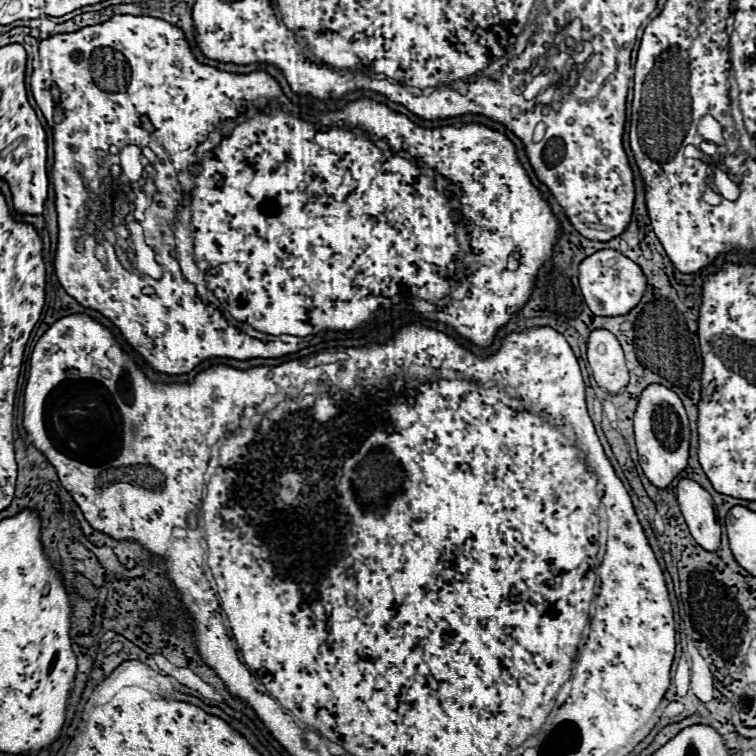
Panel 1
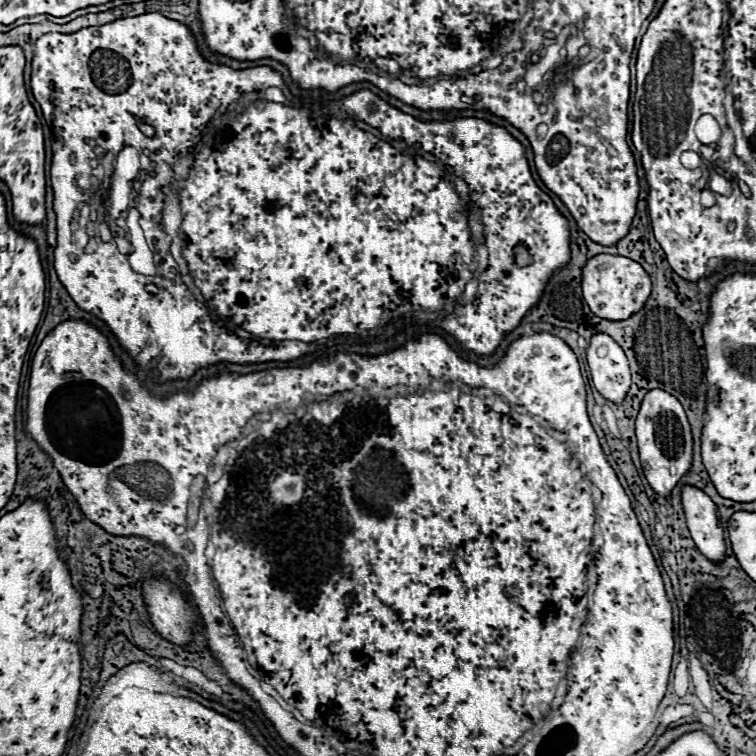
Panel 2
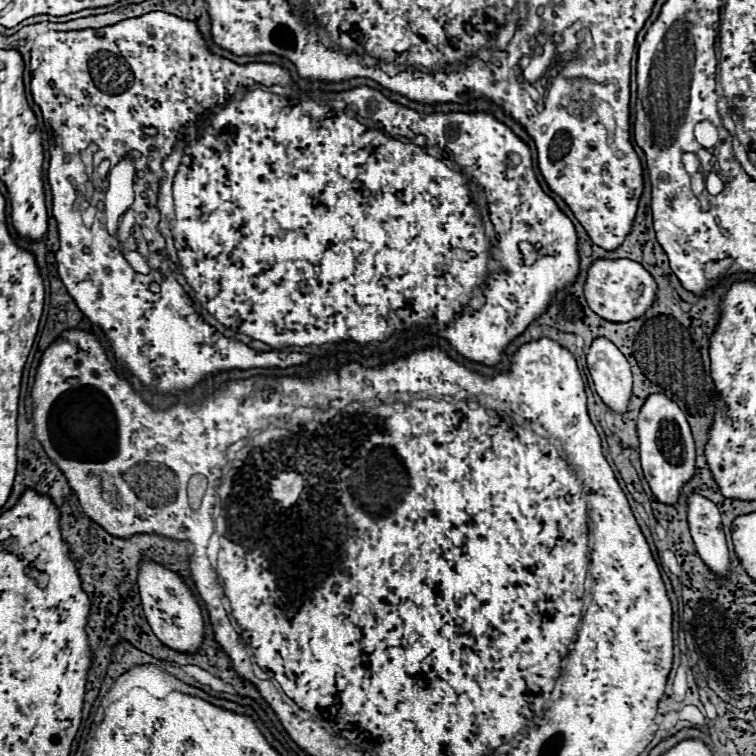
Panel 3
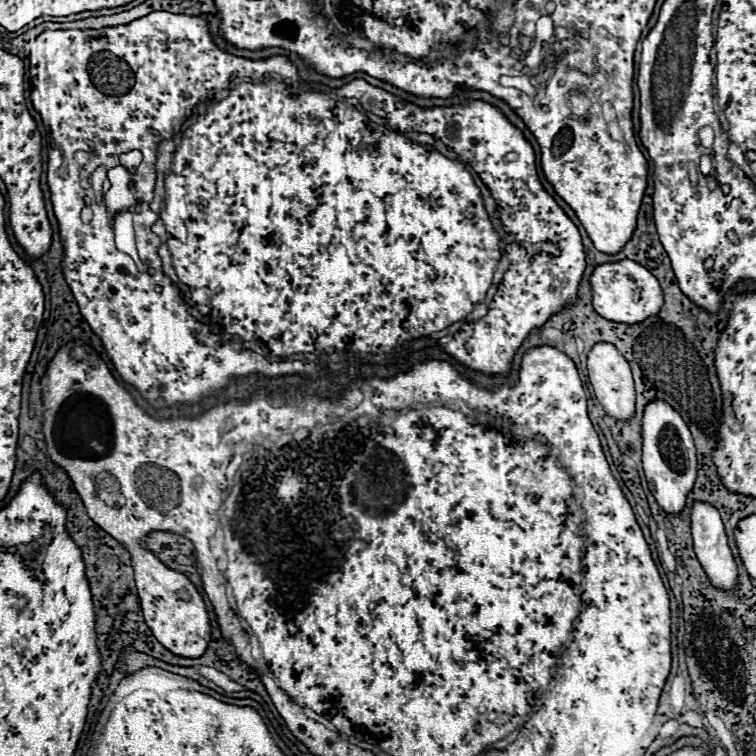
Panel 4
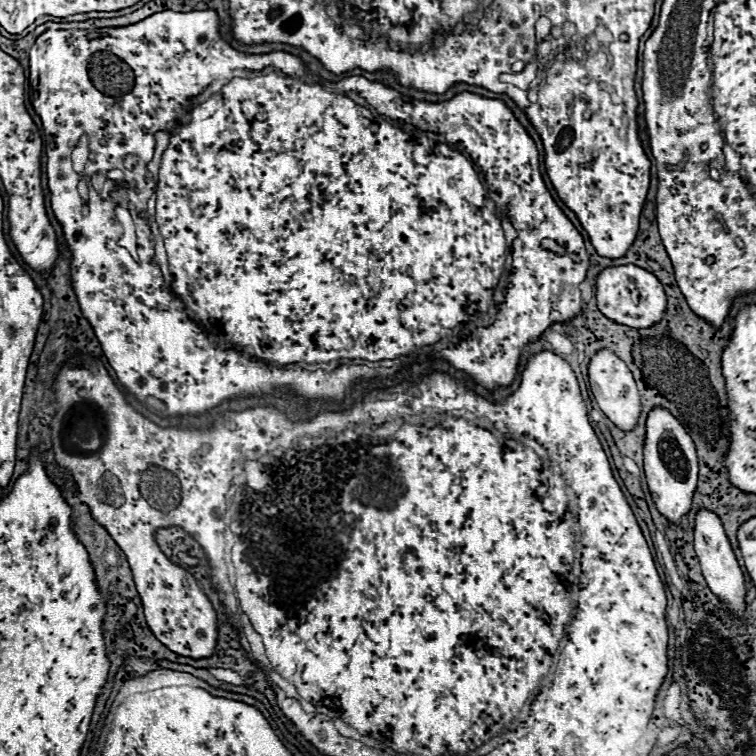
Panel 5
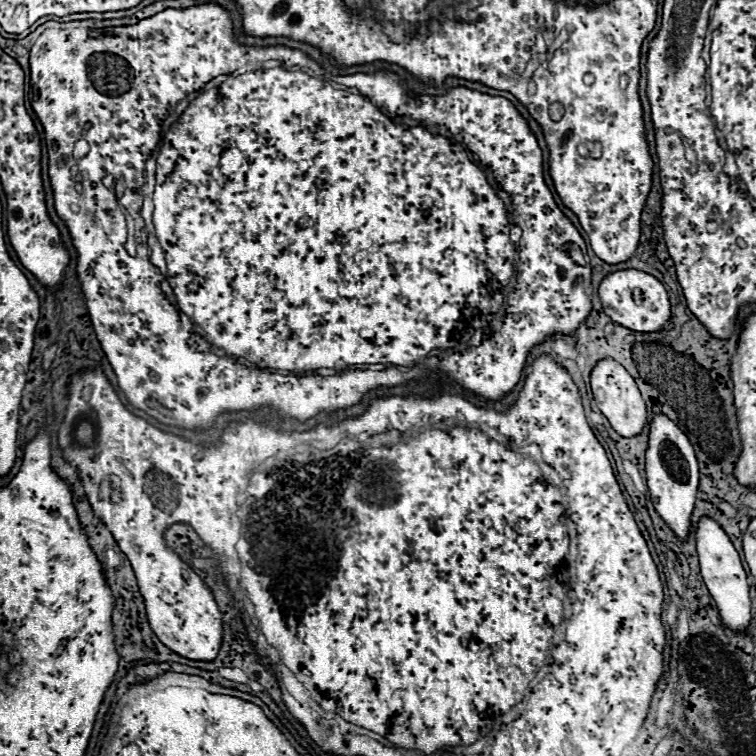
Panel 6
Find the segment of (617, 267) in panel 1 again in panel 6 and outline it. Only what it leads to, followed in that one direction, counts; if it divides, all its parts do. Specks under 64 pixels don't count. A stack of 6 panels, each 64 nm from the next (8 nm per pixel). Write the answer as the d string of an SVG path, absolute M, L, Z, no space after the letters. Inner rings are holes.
M620 270L614 274L608 274L600 288L598 296L602 300L604 312L618 322L624 328L630 328L634 332L660 332L664 330L666 322L670 320L670 300L666 288L650 274L640 270Z

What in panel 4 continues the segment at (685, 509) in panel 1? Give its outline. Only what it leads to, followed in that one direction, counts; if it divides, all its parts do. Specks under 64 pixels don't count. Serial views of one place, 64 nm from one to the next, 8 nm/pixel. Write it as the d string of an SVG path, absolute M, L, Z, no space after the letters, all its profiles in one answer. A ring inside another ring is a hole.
M694 502L694 508L692 508L692 538L694 538L694 552L700 560L706 576L710 578L710 584L718 590L732 592L738 584L738 566L736 566L732 550L728 546L720 514L710 504Z

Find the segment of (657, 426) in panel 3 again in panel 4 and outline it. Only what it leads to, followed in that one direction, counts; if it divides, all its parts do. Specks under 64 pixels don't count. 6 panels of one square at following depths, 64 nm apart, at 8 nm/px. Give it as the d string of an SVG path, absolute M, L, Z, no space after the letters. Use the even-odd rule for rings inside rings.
M654 400L646 406L644 418L642 418L642 464L644 464L644 476L648 480L648 488L660 508L668 514L678 514L686 506L686 496L692 490L696 482L696 448L694 440L690 436L688 426L684 424L682 416L668 408L662 400Z

